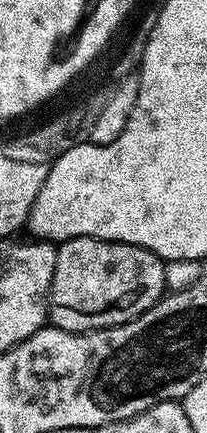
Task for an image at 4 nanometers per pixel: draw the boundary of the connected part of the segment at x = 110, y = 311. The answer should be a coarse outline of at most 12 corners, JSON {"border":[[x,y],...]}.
{"border":[[95,237],[56,248],[51,326],[93,331],[165,296],[159,255]]}

